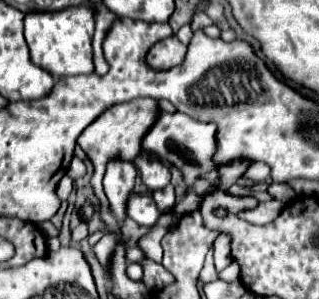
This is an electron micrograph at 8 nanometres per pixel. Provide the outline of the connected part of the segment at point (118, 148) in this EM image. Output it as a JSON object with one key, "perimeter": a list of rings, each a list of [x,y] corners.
{"perimeter":[[[133,99],[129,103],[119,103],[119,105],[111,107],[111,109],[107,109],[103,115],[99,115],[77,139],[77,143],[89,155],[89,159],[91,159],[91,163],[95,167],[91,183],[95,187],[95,195],[101,201],[101,217],[109,225],[109,231],[113,231],[113,233],[119,233],[119,223],[111,215],[107,197],[103,195],[103,185],[101,185],[103,167],[107,165],[107,159],[111,159],[111,155],[119,155],[119,159],[133,161],[141,153],[141,141],[147,135],[147,131],[153,127],[159,113],[161,113],[161,107],[159,107],[159,101],[155,101],[155,99]]]}

